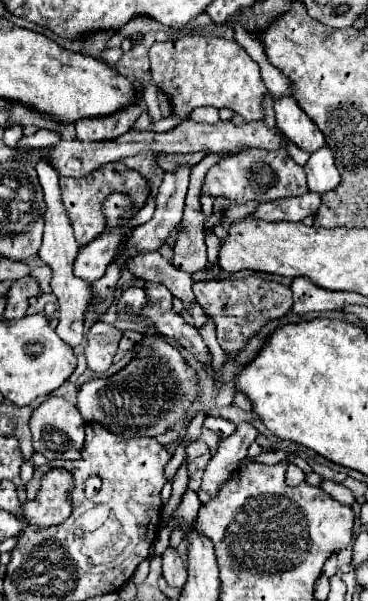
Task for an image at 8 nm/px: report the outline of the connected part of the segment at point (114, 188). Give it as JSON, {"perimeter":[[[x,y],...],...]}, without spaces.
{"perimeter":[[[106,163],[100,169],[92,171],[90,175],[84,175],[84,177],[78,177],[78,179],[76,177],[60,177],[60,189],[62,189],[62,201],[68,209],[78,245],[88,245],[98,233],[104,231],[108,219],[102,211],[102,203],[106,201],[108,195],[124,193],[124,195],[130,197],[130,201],[136,209],[142,209],[146,205],[146,199],[148,199],[146,179],[140,177],[140,173],[124,167],[122,163]]]}

